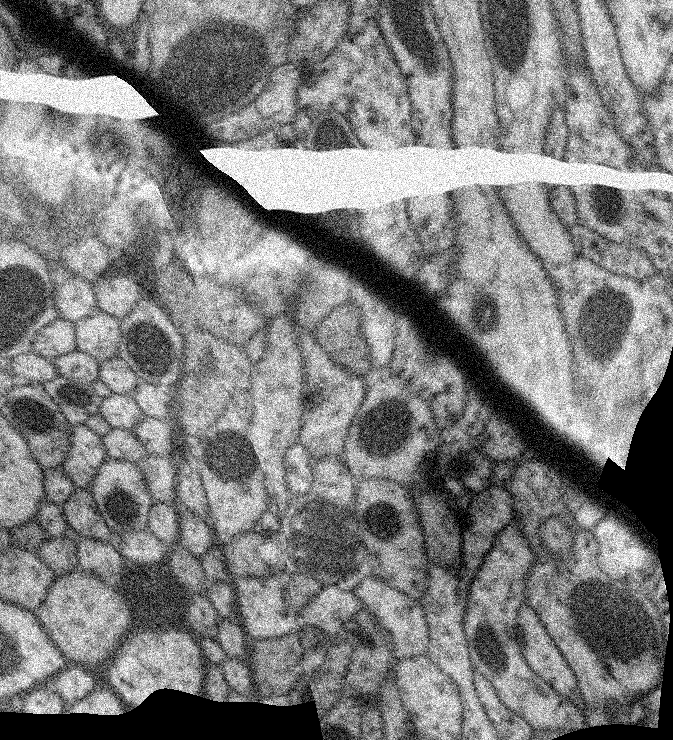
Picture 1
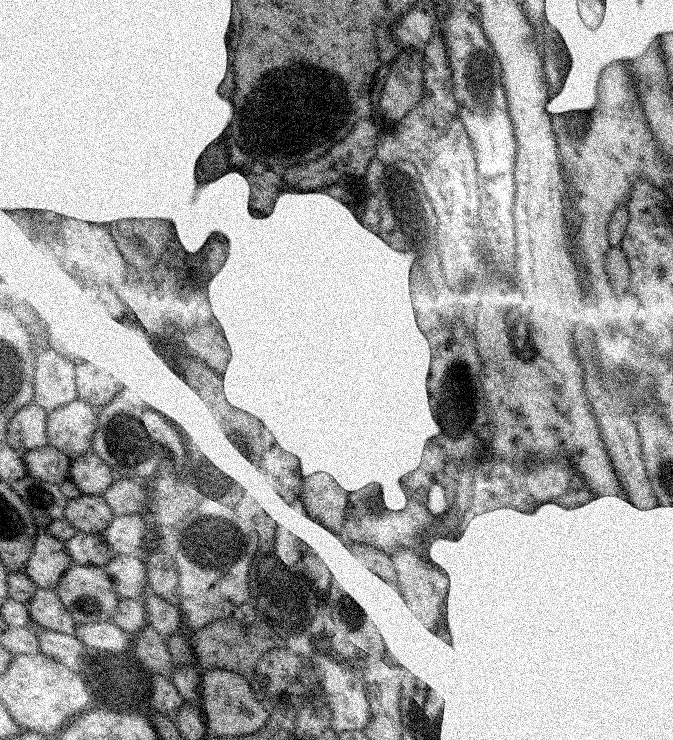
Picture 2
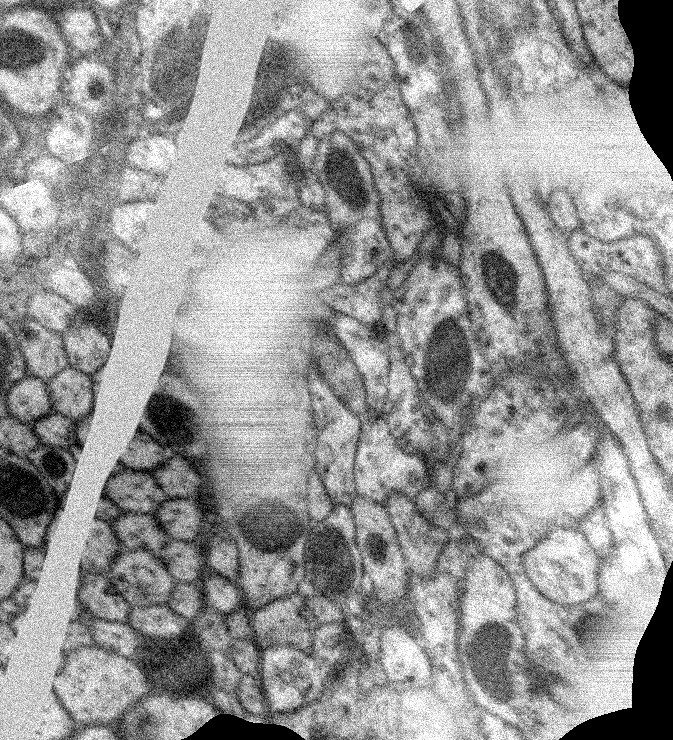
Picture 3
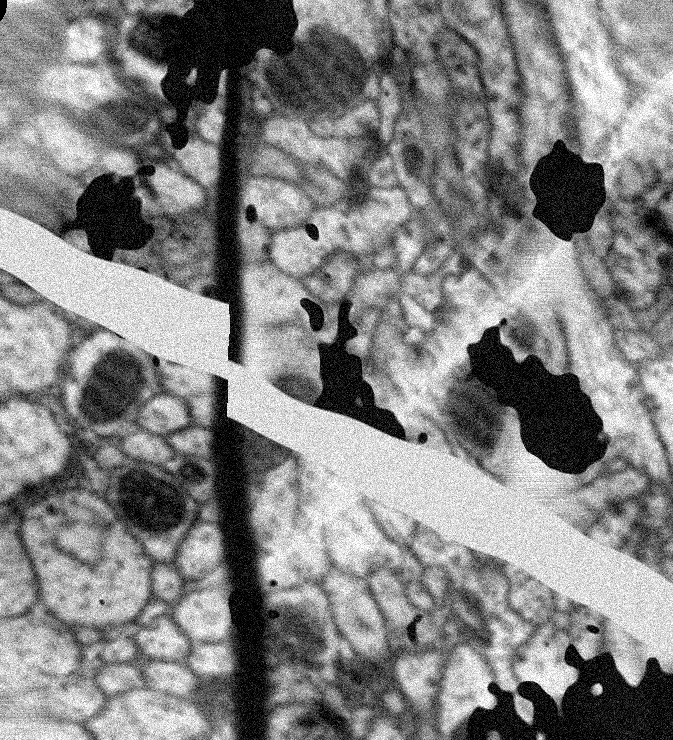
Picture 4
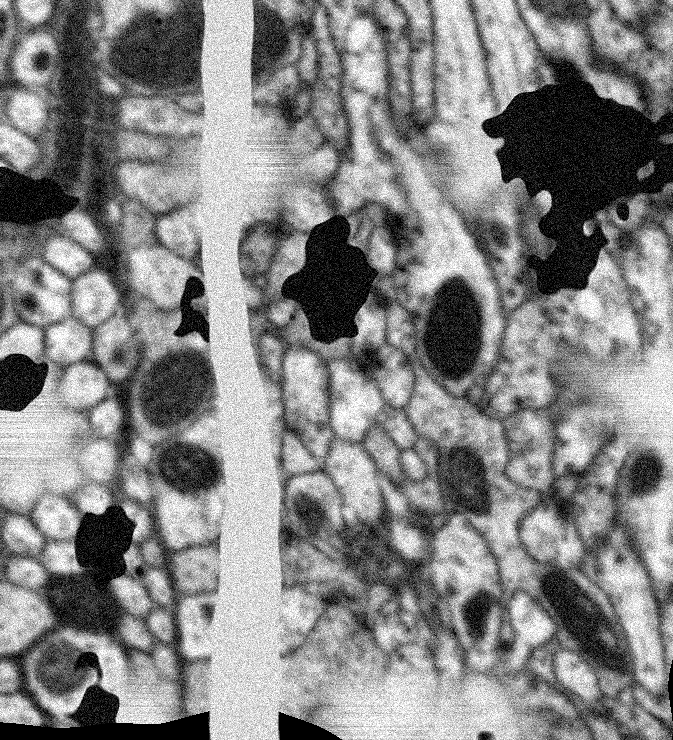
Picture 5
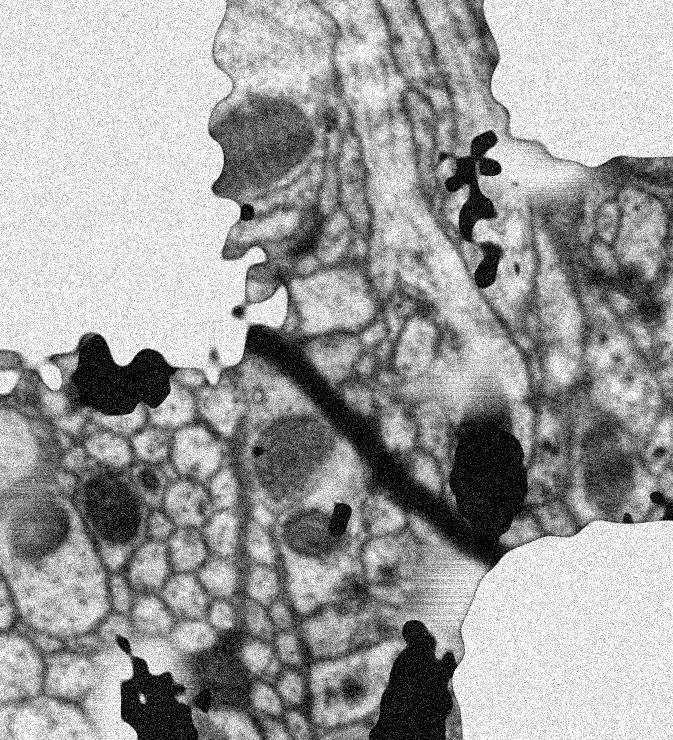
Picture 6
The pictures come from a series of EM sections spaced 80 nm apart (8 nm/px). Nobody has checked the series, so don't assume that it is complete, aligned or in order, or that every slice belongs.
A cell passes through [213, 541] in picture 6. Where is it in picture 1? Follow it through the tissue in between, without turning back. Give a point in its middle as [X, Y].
[154, 435]

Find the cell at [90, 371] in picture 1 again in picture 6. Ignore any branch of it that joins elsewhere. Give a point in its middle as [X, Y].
[151, 445]

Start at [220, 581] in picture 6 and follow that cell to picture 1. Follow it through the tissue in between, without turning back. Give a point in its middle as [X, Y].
[159, 473]

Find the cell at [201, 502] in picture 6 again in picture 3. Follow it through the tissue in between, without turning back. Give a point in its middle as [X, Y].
[131, 491]

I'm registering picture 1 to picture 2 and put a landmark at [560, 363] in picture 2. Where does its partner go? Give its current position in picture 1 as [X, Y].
[536, 323]

